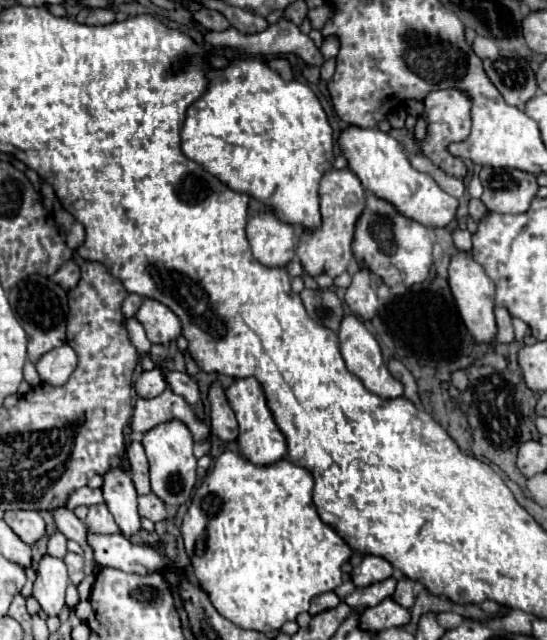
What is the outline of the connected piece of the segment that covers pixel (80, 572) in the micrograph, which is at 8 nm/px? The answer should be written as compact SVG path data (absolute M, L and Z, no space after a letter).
M67 552L63 560L65 560L67 568L69 568L69 578L71 578L71 582L77 586L77 584L85 578L85 564L83 564L83 556L73 554L73 552Z

